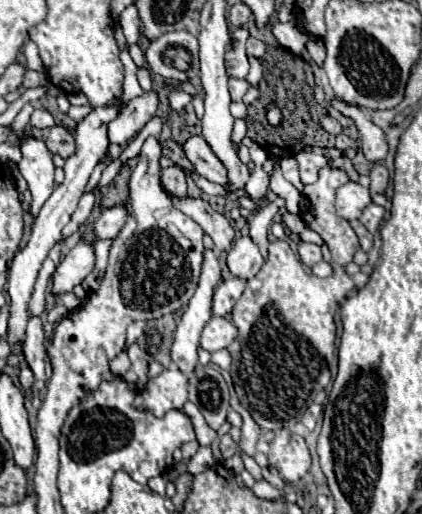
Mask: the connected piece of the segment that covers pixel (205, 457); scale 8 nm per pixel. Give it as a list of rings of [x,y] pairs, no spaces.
[[[199,447],[199,451],[191,457],[191,461],[187,463],[187,471],[189,473],[203,473],[207,467],[213,467],[213,455],[211,455],[211,447]]]

